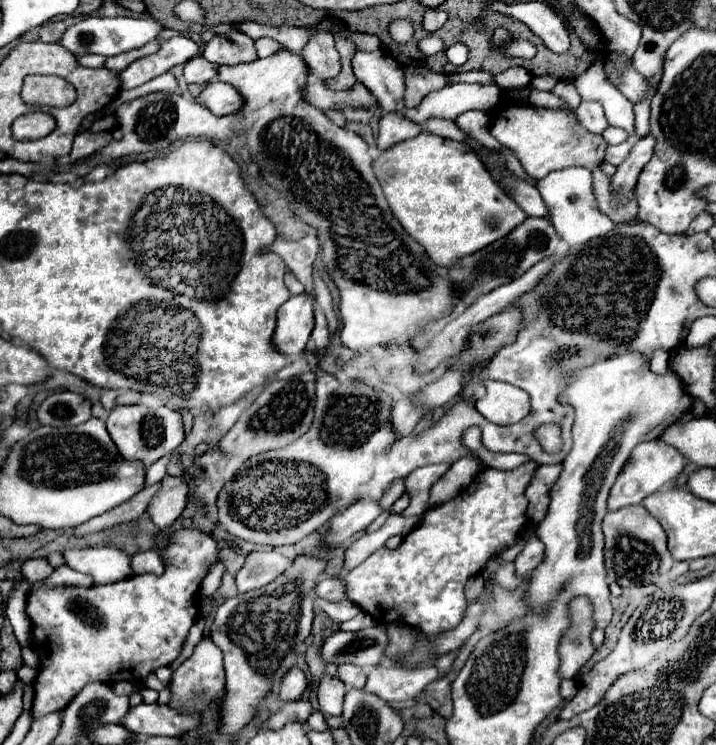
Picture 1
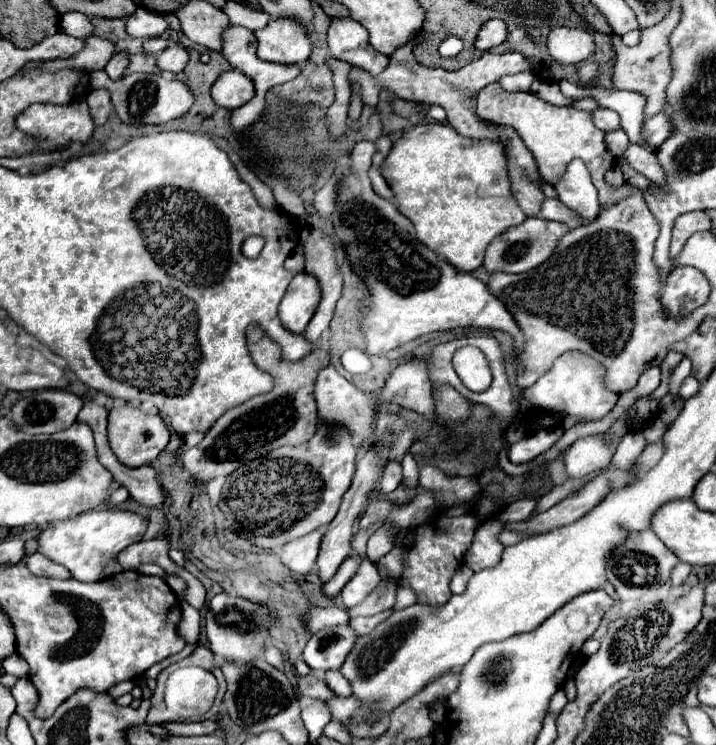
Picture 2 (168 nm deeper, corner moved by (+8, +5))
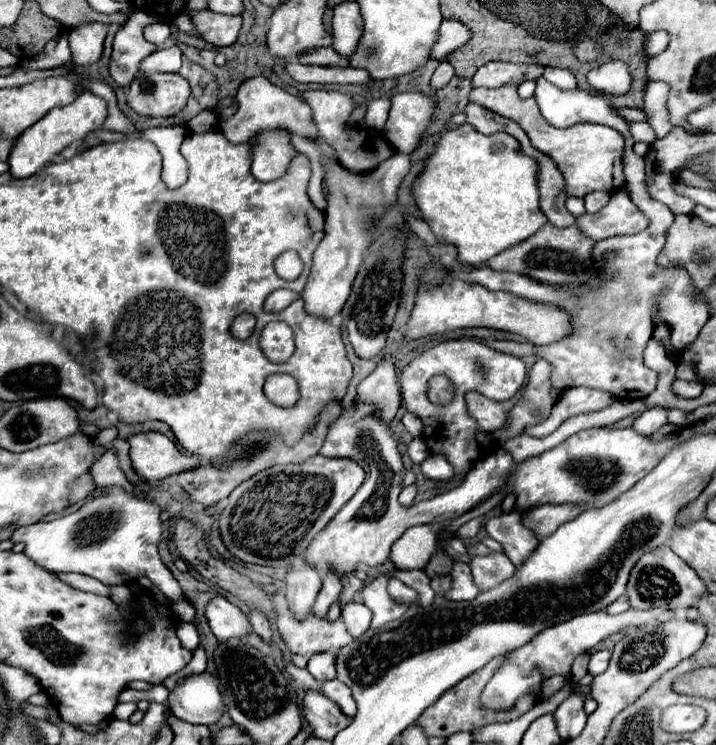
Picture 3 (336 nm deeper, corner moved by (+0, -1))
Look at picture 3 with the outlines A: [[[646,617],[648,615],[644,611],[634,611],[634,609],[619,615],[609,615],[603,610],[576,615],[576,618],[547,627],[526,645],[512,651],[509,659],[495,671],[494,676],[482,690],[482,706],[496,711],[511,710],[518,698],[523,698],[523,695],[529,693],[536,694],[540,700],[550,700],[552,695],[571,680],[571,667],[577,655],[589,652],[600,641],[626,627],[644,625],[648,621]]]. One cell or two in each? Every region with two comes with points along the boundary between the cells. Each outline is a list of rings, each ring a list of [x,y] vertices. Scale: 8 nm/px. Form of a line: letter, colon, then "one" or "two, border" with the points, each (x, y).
A: one

